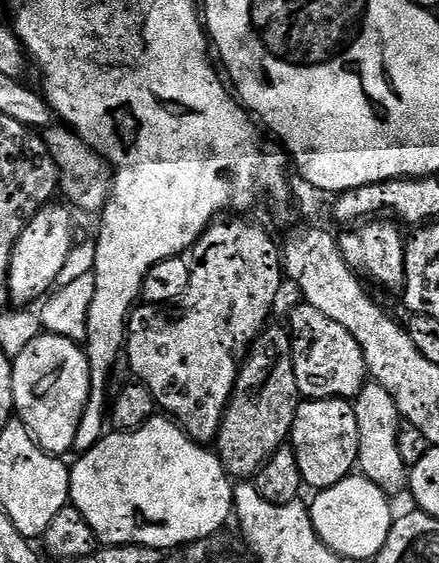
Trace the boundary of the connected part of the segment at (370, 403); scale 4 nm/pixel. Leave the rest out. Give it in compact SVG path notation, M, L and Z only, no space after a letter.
M368 383L352 401L356 411L356 423L360 431L360 447L358 448L358 464L361 476L367 477L376 487L380 487L387 495L406 493L408 489L408 467L404 459L400 459L398 446L398 426L400 414L392 395L384 391L377 383Z

